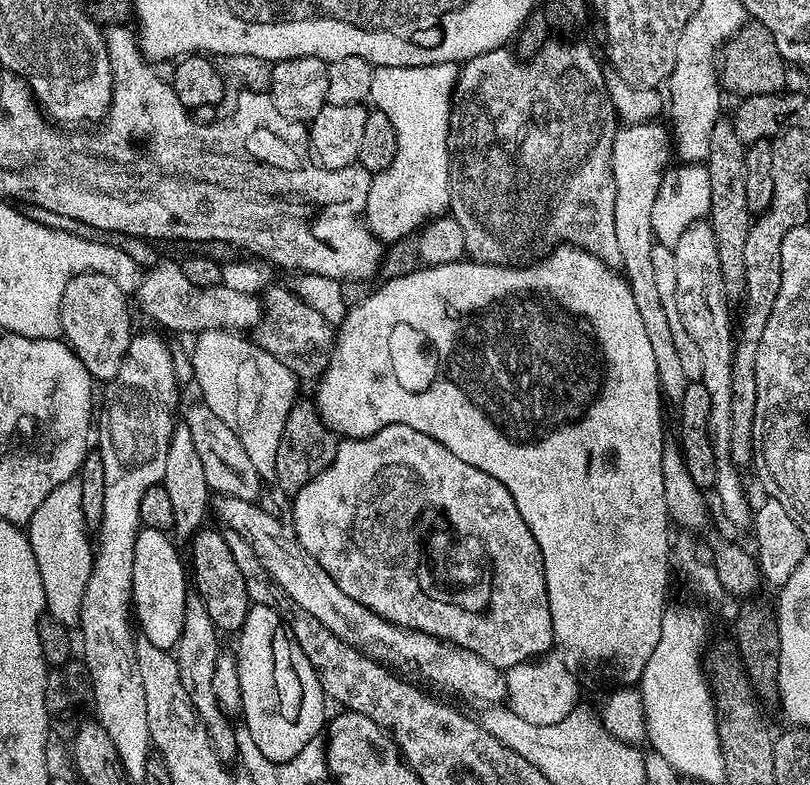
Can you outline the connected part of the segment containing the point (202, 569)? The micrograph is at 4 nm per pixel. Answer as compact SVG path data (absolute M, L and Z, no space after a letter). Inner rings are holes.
M205 526L192 537L190 547L192 547L192 566L190 562L190 572L192 576L193 574L196 575L195 591L204 600L206 614L210 614L214 626L221 633L239 633L240 627L246 622L246 614L250 607L250 601L248 599L248 591L246 590L246 582L242 578L242 570L238 570L238 562L234 562L234 554L230 554L230 546L226 546L224 532L220 530L215 532L211 526Z

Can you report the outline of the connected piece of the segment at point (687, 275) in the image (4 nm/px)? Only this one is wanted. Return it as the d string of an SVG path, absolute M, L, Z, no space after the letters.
M697 222L690 225L685 233L678 238L678 242L671 247L674 254L674 263L678 274L676 283L676 297L678 298L678 314L682 314L682 326L686 326L686 334L694 338L698 350L702 354L702 378L699 383L706 386L710 394L710 422L708 423L708 437L712 440L712 449L716 459L716 482L714 493L724 516L736 528L751 529L754 515L753 505L748 505L748 498L744 494L744 486L740 482L741 469L732 463L730 458L730 402L731 402L731 362L734 343L734 320L728 317L730 301L724 289L722 278L722 265L718 262L718 242L714 238L714 230L711 223Z

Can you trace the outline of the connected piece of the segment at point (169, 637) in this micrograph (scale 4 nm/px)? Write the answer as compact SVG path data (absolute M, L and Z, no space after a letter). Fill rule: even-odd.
M143 527L136 536L132 609L143 639L159 649L171 651L181 638L185 624L186 566L180 560L177 548L168 532ZM185 572L185 576L184 576Z

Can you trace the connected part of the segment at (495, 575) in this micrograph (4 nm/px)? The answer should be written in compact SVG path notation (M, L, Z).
M401 424L386 426L357 440L341 439L336 445L334 462L330 462L330 466L326 466L315 478L306 482L306 486L294 493L291 500L290 527L306 554L314 557L318 566L322 566L322 570L326 570L326 574L330 574L330 578L338 582L338 590L342 590L342 594L350 594L354 602L362 602L362 606L366 606L382 619L400 628L408 628L411 632L424 632L449 644L456 644L459 648L478 654L501 670L535 660L553 651L552 623L542 554L538 550L538 542L534 542L534 534L530 534L530 526L522 522L522 514L518 514L518 506L514 506L510 490L506 490L506 486L498 482L498 478L490 478L490 474L478 470L478 466L462 462L462 458L458 458L458 454L454 454L442 442Z

